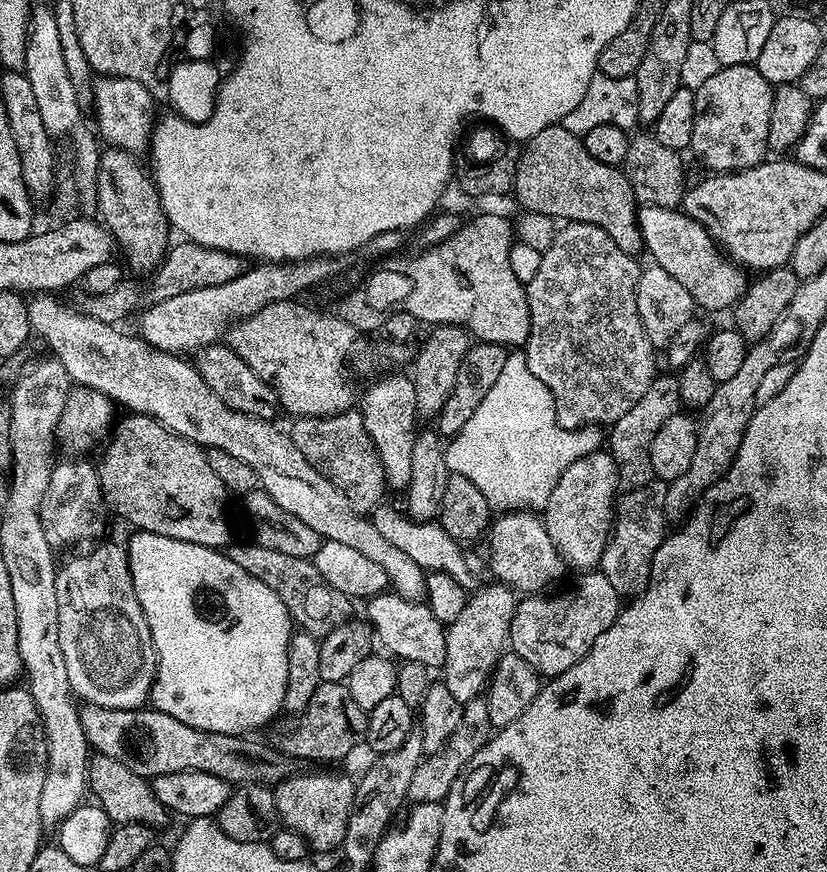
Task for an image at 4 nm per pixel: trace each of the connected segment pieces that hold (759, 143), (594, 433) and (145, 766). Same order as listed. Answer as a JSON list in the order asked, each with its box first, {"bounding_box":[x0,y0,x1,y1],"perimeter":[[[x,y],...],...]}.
[{"bounding_box":[691,64,773,174],"perimeter":[[[739,64],[729,68],[721,67],[718,74],[702,86],[695,89],[696,105],[694,106],[694,134],[691,151],[700,155],[702,163],[712,174],[722,172],[740,172],[744,168],[752,168],[755,164],[763,164],[769,155],[768,135],[770,134],[770,106],[772,105],[773,85],[758,74],[751,64]]]},{"bounding_box":[444,351,602,513],"perimeter":[[[509,351],[506,366],[502,366],[502,374],[490,386],[486,398],[482,398],[478,410],[470,417],[470,422],[447,441],[444,449],[446,466],[449,473],[462,478],[470,478],[478,490],[482,490],[486,502],[497,513],[514,512],[517,509],[540,510],[547,504],[552,491],[558,486],[558,480],[571,464],[578,462],[591,452],[601,451],[602,432],[596,426],[586,428],[563,428],[556,420],[556,401],[552,399],[550,390],[530,374],[530,366],[526,366],[523,351]]]},{"bounding_box":[79,704,294,786],"perimeter":[[[84,704],[79,711],[82,734],[86,734],[89,749],[93,753],[122,762],[122,766],[145,778],[159,778],[162,774],[179,772],[201,772],[214,774],[233,786],[275,786],[294,772],[291,756],[285,756],[275,747],[267,748],[252,740],[256,738],[198,730],[151,706],[114,710]]]}]

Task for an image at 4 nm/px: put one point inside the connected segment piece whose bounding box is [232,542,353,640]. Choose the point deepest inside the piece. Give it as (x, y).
(314, 605)

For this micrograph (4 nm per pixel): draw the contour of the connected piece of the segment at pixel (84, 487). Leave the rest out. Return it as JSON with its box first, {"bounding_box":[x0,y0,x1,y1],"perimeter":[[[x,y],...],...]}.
{"bounding_box":[40,458,108,549],"perimeter":[[[64,458],[50,474],[50,486],[46,486],[46,494],[42,498],[40,517],[42,530],[46,530],[46,538],[52,543],[53,549],[68,548],[83,540],[99,541],[108,524],[108,516],[104,513],[106,499],[100,486],[97,465],[87,464],[86,461],[84,458]]]}

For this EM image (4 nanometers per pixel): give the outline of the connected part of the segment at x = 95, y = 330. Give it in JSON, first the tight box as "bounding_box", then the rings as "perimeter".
{"bounding_box":[28,294,426,602],"perimeter":[[[36,294],[28,300],[30,326],[37,337],[40,335],[48,343],[48,348],[52,351],[49,353],[62,362],[69,381],[73,385],[98,390],[111,398],[119,407],[121,404],[129,413],[148,416],[174,434],[187,440],[193,440],[205,450],[217,448],[226,454],[234,454],[234,458],[246,462],[246,466],[250,466],[254,470],[262,491],[270,494],[270,498],[274,498],[274,502],[278,502],[278,506],[282,506],[282,510],[287,510],[288,513],[294,514],[294,518],[306,522],[306,526],[318,530],[321,541],[343,542],[354,550],[362,550],[362,554],[366,554],[366,558],[378,562],[378,566],[382,566],[382,570],[386,570],[386,578],[391,591],[407,600],[415,602],[424,600],[424,577],[426,575],[424,569],[414,562],[414,558],[410,558],[405,552],[398,550],[398,546],[390,546],[390,542],[386,542],[386,538],[382,538],[382,534],[378,534],[378,526],[374,526],[371,519],[365,513],[359,512],[354,506],[354,502],[350,502],[350,498],[346,498],[346,494],[342,494],[342,490],[338,490],[338,486],[334,486],[334,482],[327,480],[308,461],[306,454],[302,454],[302,450],[298,450],[298,446],[294,446],[291,435],[285,429],[283,432],[279,428],[279,423],[259,420],[227,408],[222,402],[222,398],[215,396],[206,386],[206,382],[200,378],[195,363],[188,361],[187,364],[184,361],[187,359],[183,355],[159,352],[141,339],[135,338],[134,340],[126,333],[119,332],[120,328],[117,325],[100,322],[97,318],[80,310],[74,312],[56,299],[57,297],[52,294]]]}

